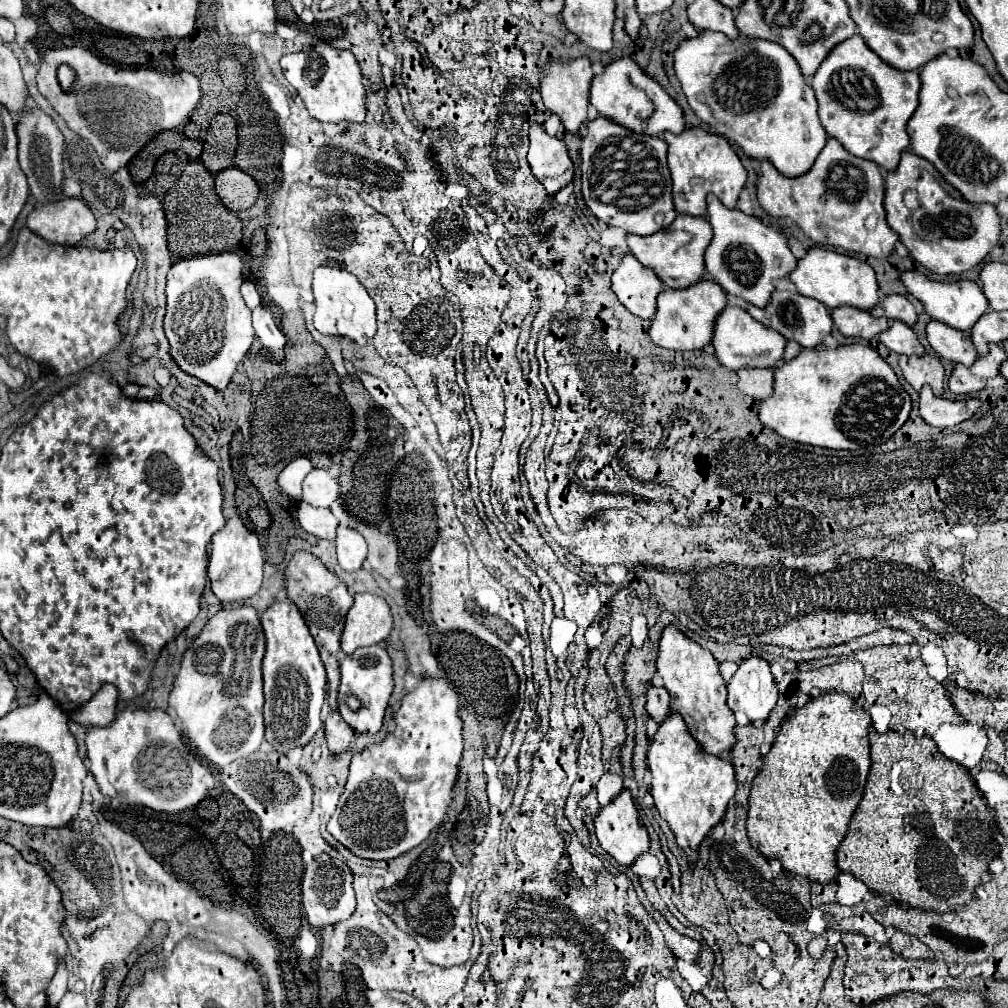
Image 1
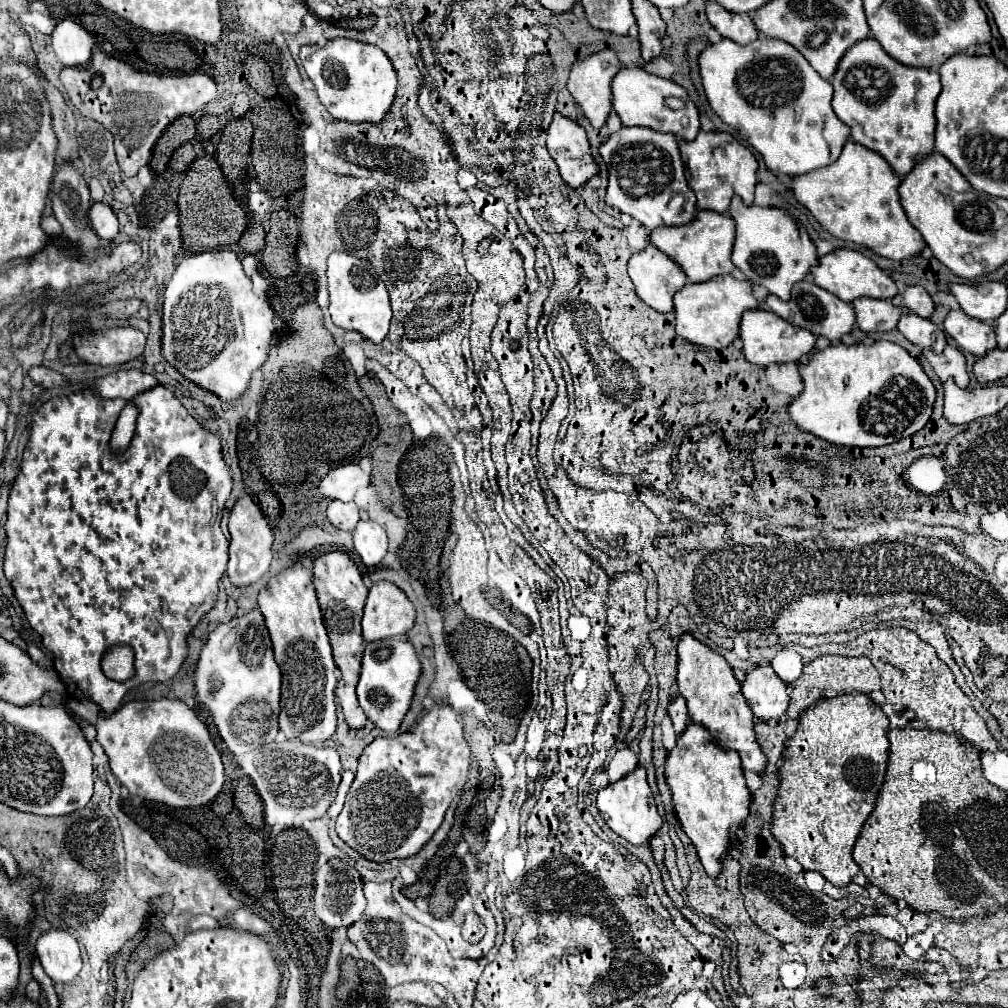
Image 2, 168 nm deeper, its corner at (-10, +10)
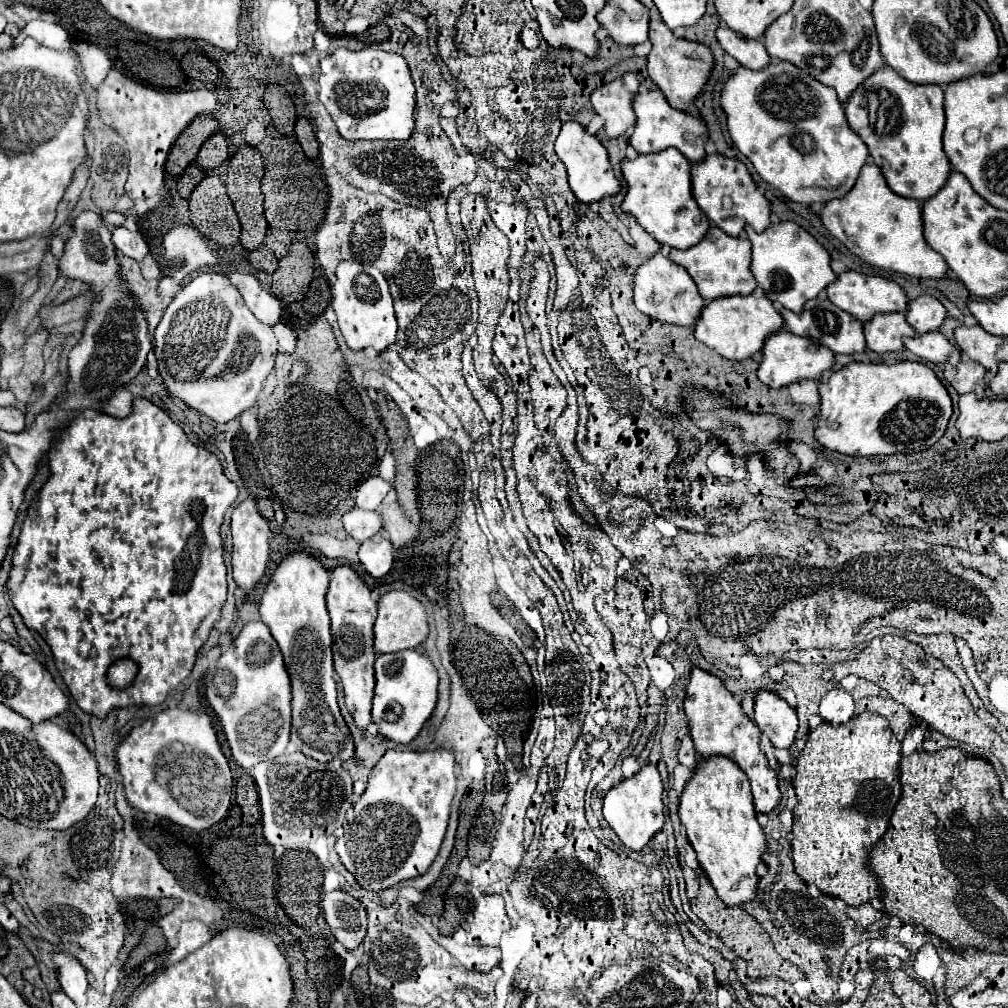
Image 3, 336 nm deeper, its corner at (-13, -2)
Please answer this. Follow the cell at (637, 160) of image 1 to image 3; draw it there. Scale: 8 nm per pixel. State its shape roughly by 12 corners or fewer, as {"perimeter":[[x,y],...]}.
{"perimeter":[[669,148],[623,162],[623,210],[687,250],[711,222],[691,164]]}

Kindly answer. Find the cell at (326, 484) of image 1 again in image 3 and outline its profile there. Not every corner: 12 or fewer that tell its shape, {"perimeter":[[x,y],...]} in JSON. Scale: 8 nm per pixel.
{"perimeter":[[379,476],[365,480],[357,490],[357,508],[377,510],[393,490]]}

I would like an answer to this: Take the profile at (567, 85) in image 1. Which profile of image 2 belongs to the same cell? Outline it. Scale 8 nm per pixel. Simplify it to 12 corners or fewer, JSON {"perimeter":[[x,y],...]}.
{"perimeter":[[612,50],[570,68],[568,92],[594,128],[612,108],[610,82],[620,70]]}

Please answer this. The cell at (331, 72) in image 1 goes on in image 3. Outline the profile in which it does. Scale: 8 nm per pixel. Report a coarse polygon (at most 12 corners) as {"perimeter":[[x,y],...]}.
{"perimeter":[[337,48],[319,100],[345,140],[407,140],[405,58]]}

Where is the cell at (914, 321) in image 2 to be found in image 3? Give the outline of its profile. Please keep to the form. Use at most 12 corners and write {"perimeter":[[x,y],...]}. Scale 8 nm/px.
{"perimeter":[[941,332],[903,340],[927,362],[959,364],[961,350]]}

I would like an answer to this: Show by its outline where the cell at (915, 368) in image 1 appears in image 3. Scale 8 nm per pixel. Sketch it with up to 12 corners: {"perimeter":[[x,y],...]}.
{"perimeter":[[973,360],[945,364],[947,382],[959,392],[985,396],[985,368]]}

